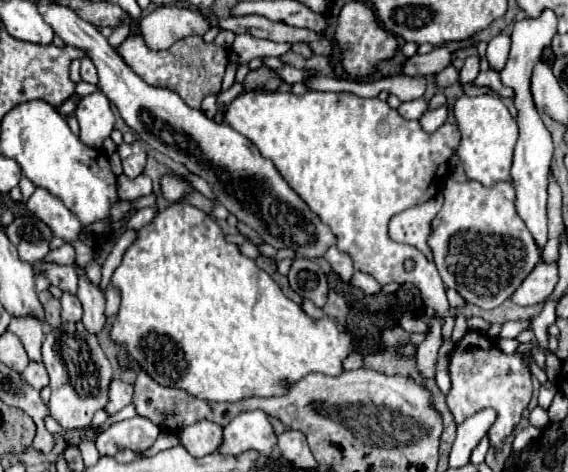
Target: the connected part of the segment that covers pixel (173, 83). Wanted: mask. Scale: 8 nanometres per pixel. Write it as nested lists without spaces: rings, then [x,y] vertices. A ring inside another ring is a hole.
[[[134,21],[134,35],[126,37],[118,45],[118,53],[126,61],[126,65],[138,77],[142,77],[148,85],[166,87],[166,89],[176,91],[184,99],[184,103],[190,105],[192,109],[200,109],[200,103],[202,103],[204,97],[220,93],[224,71],[228,67],[228,57],[230,57],[230,51],[228,49],[218,47],[216,43],[206,43],[198,35],[184,37],[184,39],[176,41],[170,49],[150,51],[148,45],[144,43],[144,37],[140,33],[138,21]]]

